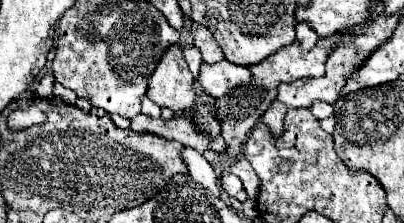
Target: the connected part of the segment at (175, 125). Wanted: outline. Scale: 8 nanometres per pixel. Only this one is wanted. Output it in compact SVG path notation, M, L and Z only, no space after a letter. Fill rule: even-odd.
M138 114L136 118L130 120L130 128L136 132L154 132L166 140L176 140L188 148L196 148L198 152L204 152L208 148L212 148L216 152L226 150L222 136L210 140L210 138L198 134L194 130L190 118L184 118L184 116L174 116L170 120L162 120L162 118L150 118L146 114Z

